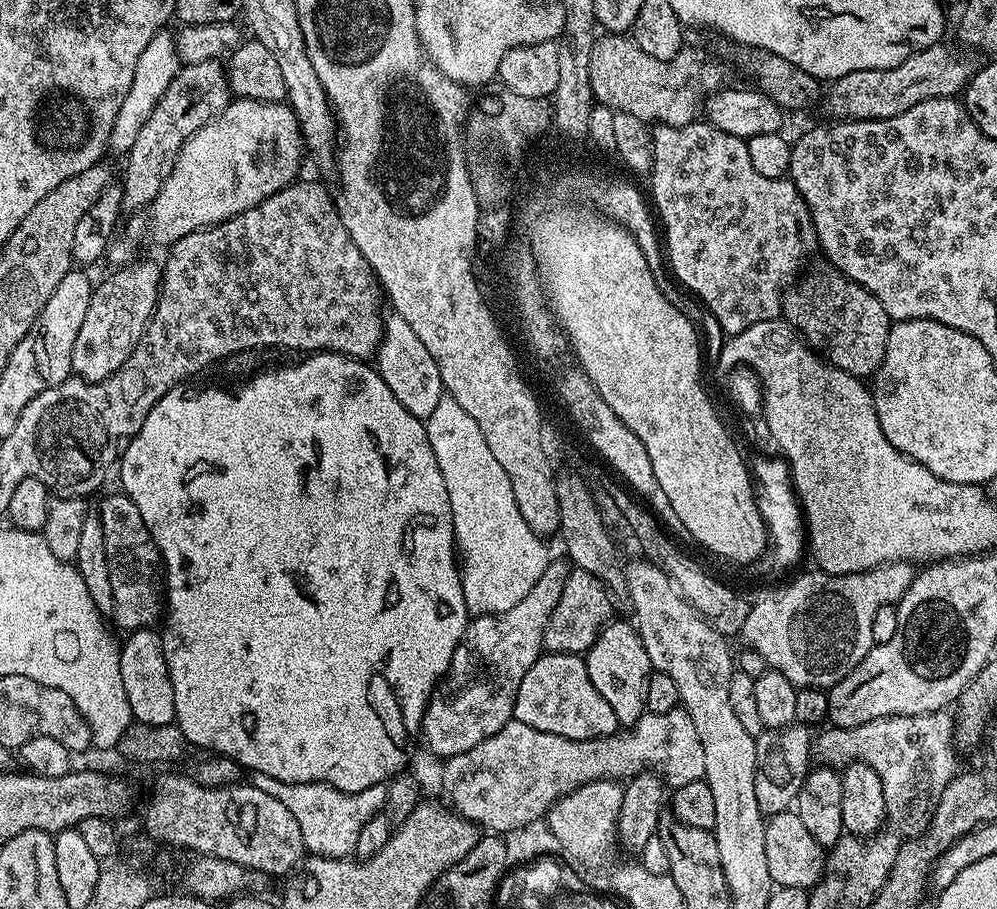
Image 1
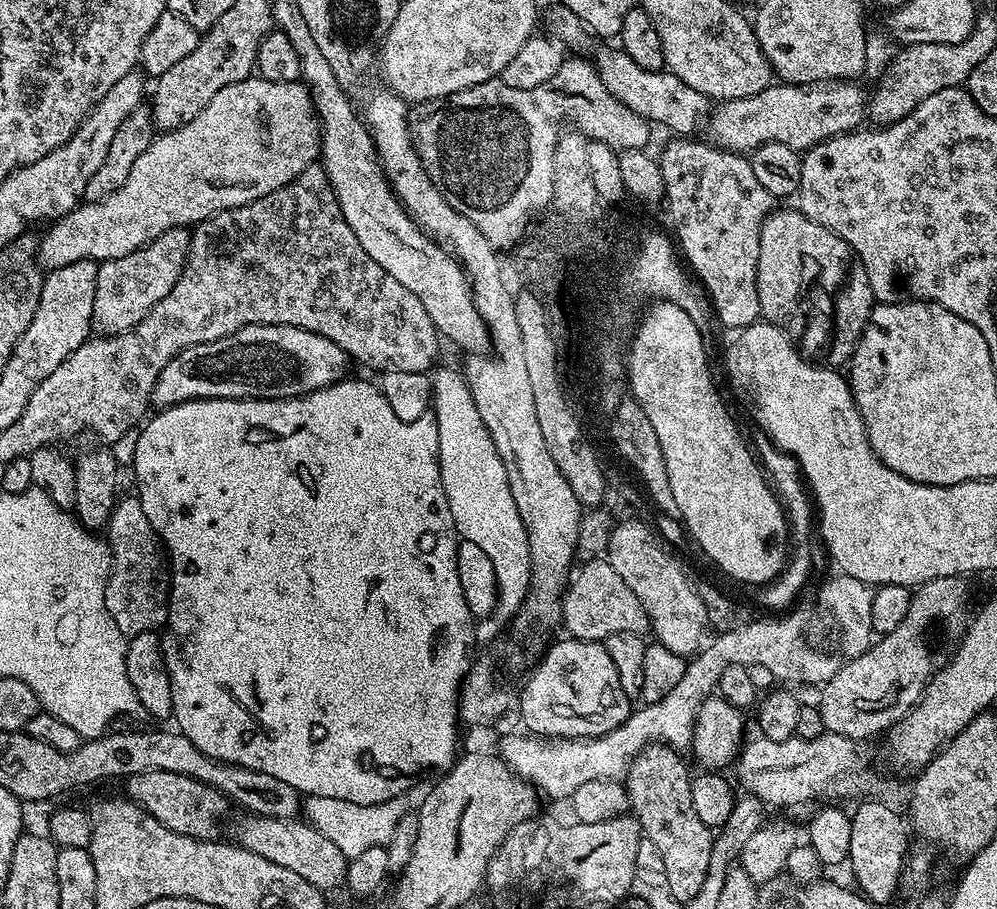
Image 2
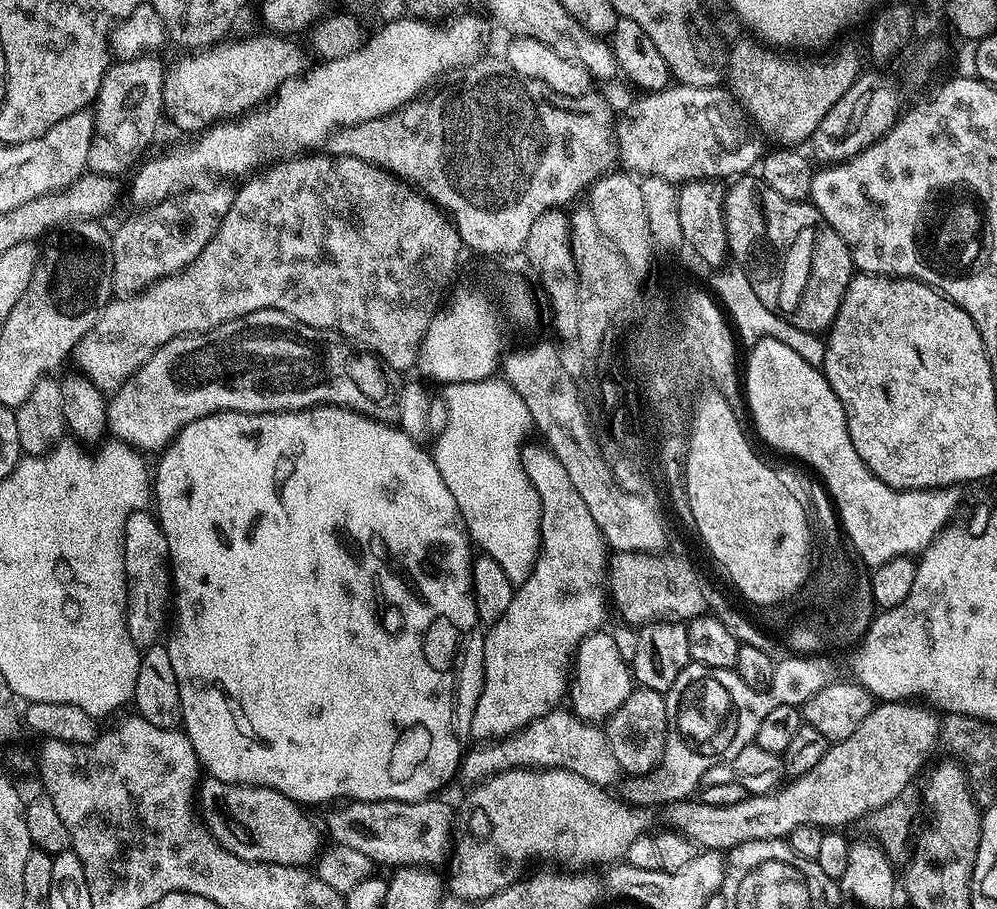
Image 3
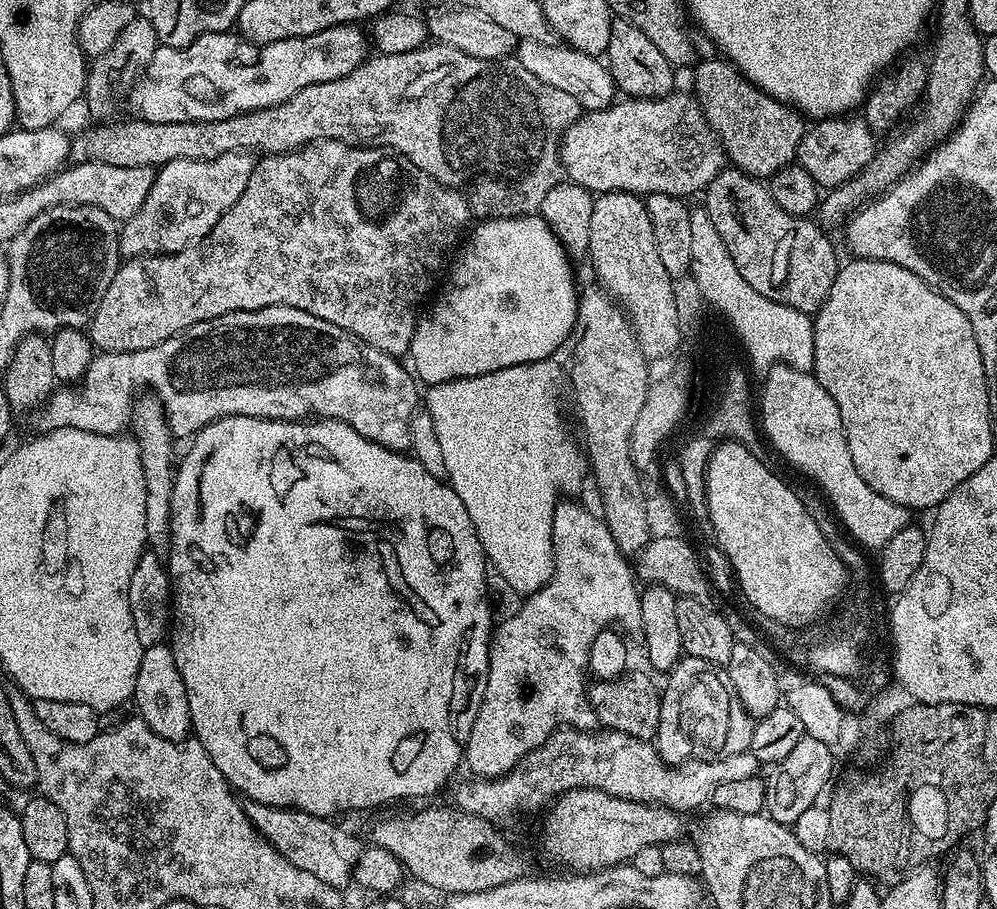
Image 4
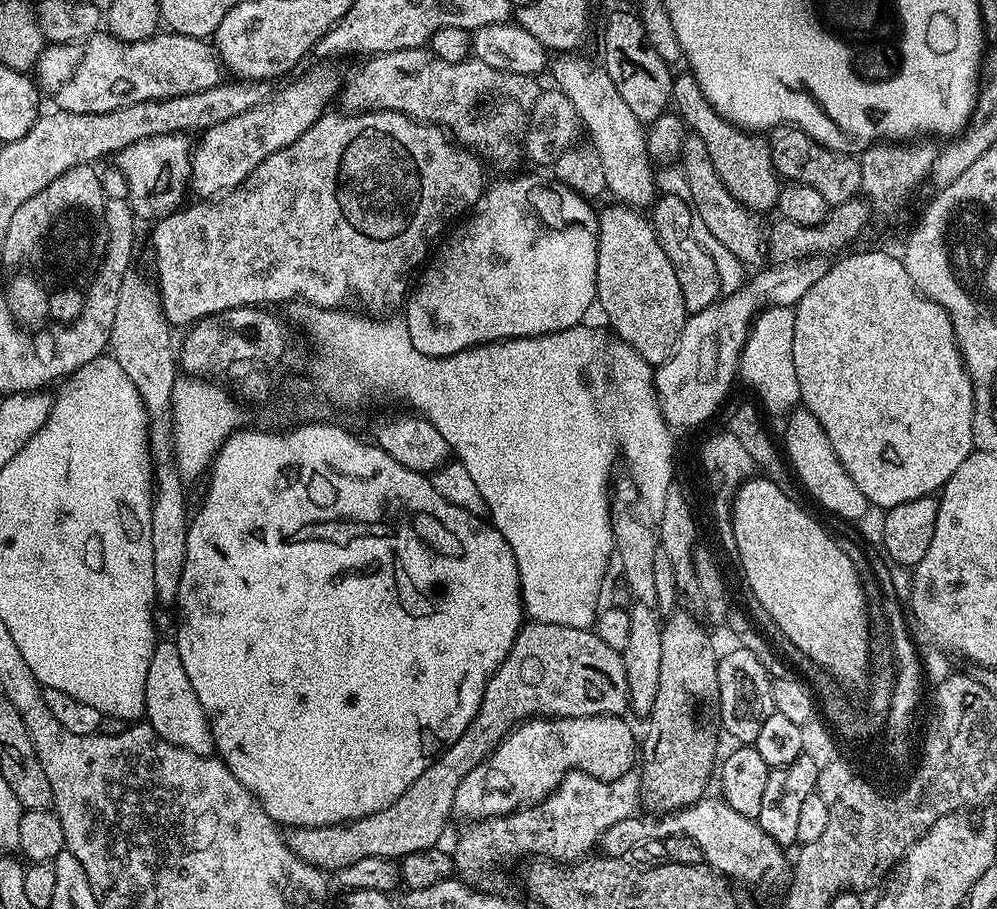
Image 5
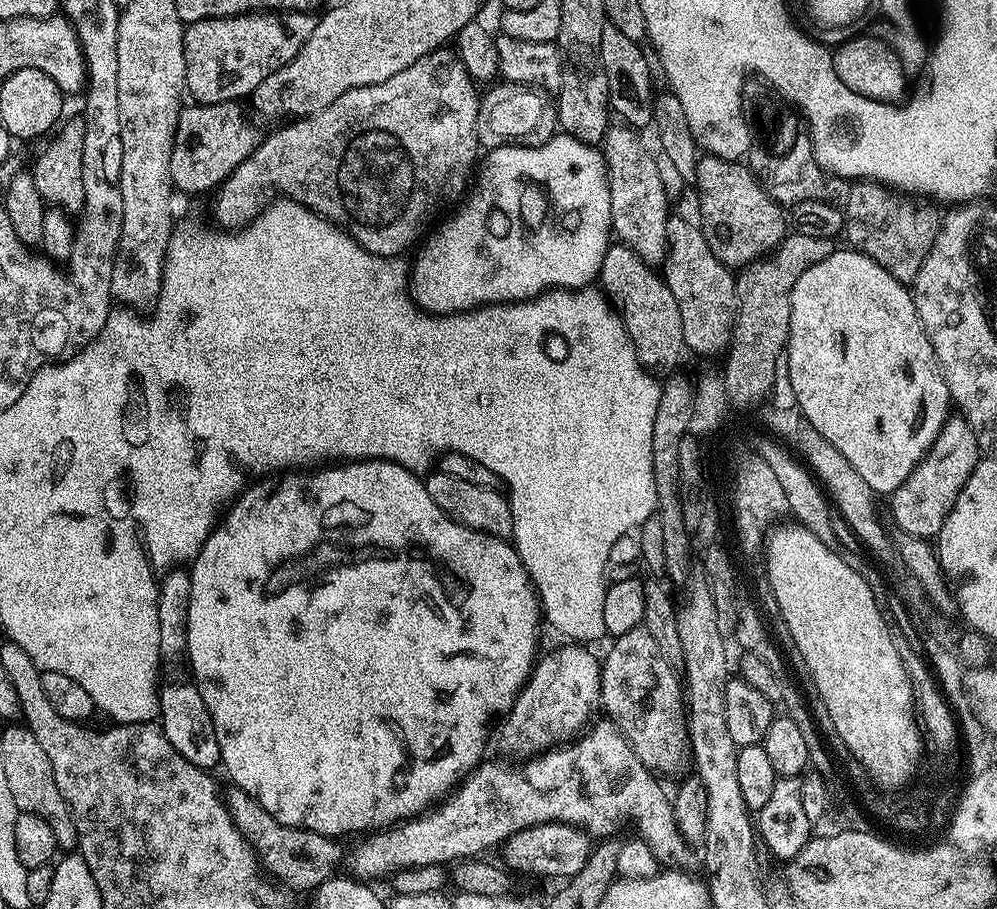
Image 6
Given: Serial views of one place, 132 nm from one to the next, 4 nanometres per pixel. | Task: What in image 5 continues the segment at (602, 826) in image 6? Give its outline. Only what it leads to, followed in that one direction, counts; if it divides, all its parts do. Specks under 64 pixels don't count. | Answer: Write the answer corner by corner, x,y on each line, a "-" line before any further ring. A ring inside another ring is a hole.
561,716
557,718
533,718
516,725
505,736
503,742
466,778
454,794
453,809
458,817
465,816
465,821
479,822
489,820
491,816
505,816
517,812
530,804
536,804
546,798
561,784
562,778
569,771
590,773
599,780
614,781
633,769
634,756
638,748
627,719
618,716

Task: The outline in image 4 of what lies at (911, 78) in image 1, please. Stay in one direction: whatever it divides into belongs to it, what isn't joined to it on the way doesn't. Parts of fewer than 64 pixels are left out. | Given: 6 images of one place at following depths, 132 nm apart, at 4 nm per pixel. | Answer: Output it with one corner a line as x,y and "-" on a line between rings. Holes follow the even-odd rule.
674,90
669,96
659,96
653,100
624,98
613,103
611,108
603,108
597,112
585,111
560,138
560,167
563,175
571,183
581,184
593,194
657,192
689,198
695,192
696,195
703,193
712,179
724,171
726,157
724,147
706,122
695,95
685,92

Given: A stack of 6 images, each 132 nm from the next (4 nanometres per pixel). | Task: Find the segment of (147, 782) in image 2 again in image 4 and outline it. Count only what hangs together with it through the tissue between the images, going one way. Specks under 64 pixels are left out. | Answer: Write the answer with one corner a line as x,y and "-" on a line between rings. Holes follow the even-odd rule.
269,804
247,805
246,811
250,822
265,836
275,848
286,857
298,870
306,870
326,882
326,886
334,886
341,890
347,889
347,884
353,883
352,871
356,869
356,863
365,845
352,832
347,832
340,824
335,824
335,819
327,816
311,816
305,812
299,812
297,808
275,808

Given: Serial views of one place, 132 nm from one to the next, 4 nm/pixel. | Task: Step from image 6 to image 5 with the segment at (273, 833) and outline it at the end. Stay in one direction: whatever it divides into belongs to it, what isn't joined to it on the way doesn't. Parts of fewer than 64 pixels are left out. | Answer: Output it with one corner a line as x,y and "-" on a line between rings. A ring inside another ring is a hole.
528,622
521,627
514,638
514,646
506,654
506,658
494,670
494,674
486,682
486,690
482,694
482,702
466,730
435,760
406,786
406,790
386,810
378,810
378,814
370,814
366,818
349,820
342,824
331,824
325,828
294,828
287,833
288,849
302,862
313,864
321,870
339,870
350,866
350,862
358,862
358,858
386,858
393,862
401,858
421,852
427,848
435,848
441,843
440,835
448,824
448,815
453,815
454,794
458,786
462,786
462,778
481,764
489,754
501,744
518,724
533,718
557,718
565,716
618,716
623,717
630,708
628,691
628,675
621,652
606,646
602,638
598,638
595,630
586,628
563,628
557,624
538,624

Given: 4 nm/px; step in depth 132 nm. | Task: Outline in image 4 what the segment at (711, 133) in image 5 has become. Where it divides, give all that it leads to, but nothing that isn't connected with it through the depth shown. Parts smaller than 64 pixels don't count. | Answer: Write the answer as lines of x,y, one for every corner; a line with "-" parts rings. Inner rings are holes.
723,58
701,59
699,63
691,69
691,91
700,103
706,122
724,147
727,163
761,182
793,163
798,142
804,137
805,117
789,104
749,84
747,78
730,61

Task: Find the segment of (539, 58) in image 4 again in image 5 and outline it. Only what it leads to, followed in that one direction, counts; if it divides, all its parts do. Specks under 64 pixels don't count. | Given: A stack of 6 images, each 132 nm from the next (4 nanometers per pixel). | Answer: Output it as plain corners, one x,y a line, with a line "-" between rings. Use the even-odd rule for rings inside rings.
560,54
551,61
550,73
555,87
574,106
576,115
579,116
583,131
589,136
591,147
598,154
602,162
602,170
606,174
606,189
612,192
611,199
621,204
627,204
629,208
637,210
651,209
657,195
656,176
652,173
654,161
648,154
648,140
646,137
645,125
638,118
634,118
634,113
630,106
622,99
622,94
618,94
618,86
610,82
610,74
599,63
591,64
588,60
579,60
576,54

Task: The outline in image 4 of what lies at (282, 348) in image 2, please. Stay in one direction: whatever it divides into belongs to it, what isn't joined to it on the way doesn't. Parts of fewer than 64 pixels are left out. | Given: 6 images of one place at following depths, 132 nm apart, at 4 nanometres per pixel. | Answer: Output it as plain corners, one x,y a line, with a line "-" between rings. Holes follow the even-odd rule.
275,304
272,308
231,312
198,322
160,344
139,348
137,352
93,355
84,377
75,386
57,387
46,403
35,409
35,431
43,434
56,428
77,428
103,436
123,433
132,418
132,388
145,384
148,387
145,389
151,390
164,407
168,429
176,438
195,437
206,425
227,416
297,422
313,416
341,420
354,426
362,438
370,438
370,442
378,442
383,448
407,453
412,446
410,418
417,412
422,396
419,391
416,393
418,384
413,373
400,364
403,363
397,357
362,342
354,334
342,330
342,326
334,326
334,322
322,322
322,318
306,314
306,310

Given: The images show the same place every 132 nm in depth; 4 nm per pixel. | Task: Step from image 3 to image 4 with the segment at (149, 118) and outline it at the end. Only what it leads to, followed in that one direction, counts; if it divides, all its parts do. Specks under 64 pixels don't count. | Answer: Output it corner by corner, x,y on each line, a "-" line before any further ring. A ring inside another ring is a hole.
134,18
122,30
118,42
106,50
106,54
95,57
88,69
88,82
86,85
86,101
88,100
88,112
93,116
93,121
108,122
119,110
122,101
131,92
133,84
144,75
144,69
148,67
150,58
154,58
158,41
154,26
146,18

